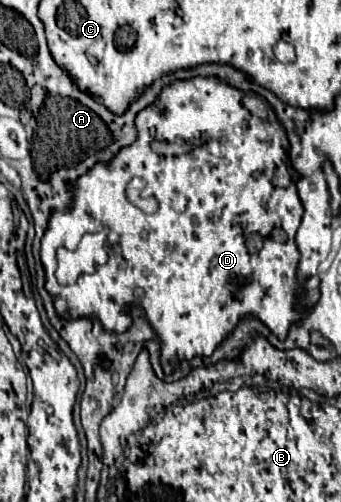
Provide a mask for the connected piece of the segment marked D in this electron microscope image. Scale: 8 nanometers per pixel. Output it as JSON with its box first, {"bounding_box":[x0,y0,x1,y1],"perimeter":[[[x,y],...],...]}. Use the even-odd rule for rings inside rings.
{"bounding_box":[41,77,307,373],"perimeter":[[[195,77],[165,87],[159,95],[159,103],[137,115],[137,141],[119,151],[109,167],[97,163],[87,175],[75,181],[73,207],[69,213],[53,213],[41,239],[47,291],[63,295],[67,307],[71,307],[71,315],[99,315],[99,321],[109,331],[125,331],[131,325],[125,305],[143,307],[151,327],[155,327],[163,339],[163,367],[167,367],[167,373],[171,373],[181,359],[191,359],[195,355],[209,357],[235,329],[239,315],[247,315],[247,311],[263,319],[279,339],[287,337],[293,321],[307,315],[297,307],[301,299],[297,295],[299,251],[295,247],[295,231],[301,223],[303,205],[295,189],[297,175],[287,157],[289,141],[273,113],[266,120],[255,117],[241,105],[241,99],[241,91],[217,77]],[[137,175],[147,183],[143,197],[157,199],[159,207],[155,213],[144,213],[127,199],[126,186],[129,179]],[[99,227],[109,229],[105,241],[109,261],[97,265],[97,271],[91,275],[79,275],[73,285],[55,283],[57,249],[77,247],[85,233],[97,233]],[[273,229],[281,229],[287,235],[285,243],[271,239]],[[249,235],[263,237],[261,245],[249,243]]]}

